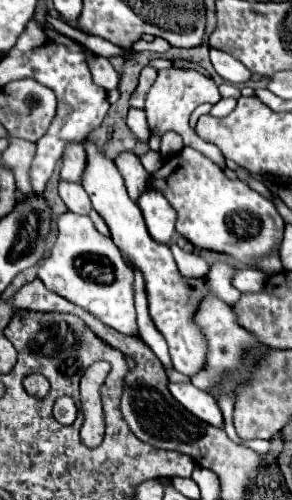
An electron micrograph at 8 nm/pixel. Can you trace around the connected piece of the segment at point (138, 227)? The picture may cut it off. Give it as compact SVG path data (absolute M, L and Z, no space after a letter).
M84 144L84 148L88 152L88 168L86 168L86 174L82 176L82 186L88 192L94 210L104 218L118 250L124 252L128 256L128 260L132 262L132 266L142 272L144 284L146 284L150 318L154 320L156 328L162 332L162 336L168 342L174 368L186 376L196 376L198 370L206 368L206 364L208 364L208 342L206 342L206 336L202 334L200 326L196 326L194 316L198 312L200 302L210 294L218 296L226 304L238 302L238 296L242 296L242 294L232 284L236 268L226 262L214 262L210 272L202 278L182 276L172 258L170 248L166 244L158 244L150 238L144 218L142 218L142 212L140 212L138 204L130 200L124 180L118 174L114 162L104 158L92 144Z

